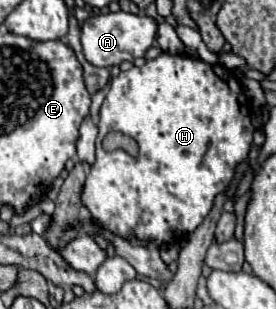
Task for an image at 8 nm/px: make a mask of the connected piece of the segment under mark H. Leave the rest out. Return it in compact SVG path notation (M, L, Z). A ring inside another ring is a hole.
M162 53L156 59L146 61L142 67L122 71L110 81L110 91L100 109L96 163L86 177L82 203L100 227L120 237L126 237L132 231L136 237L148 239L154 245L174 243L182 235L194 233L210 213L216 195L224 193L232 183L236 167L246 161L252 149L252 135L250 101L230 69L188 55ZM110 131L120 131L136 139L140 147L138 159L130 157L124 149L104 151L102 139Z

